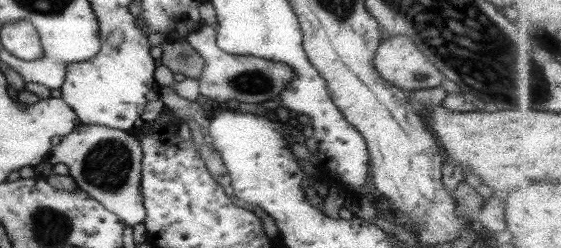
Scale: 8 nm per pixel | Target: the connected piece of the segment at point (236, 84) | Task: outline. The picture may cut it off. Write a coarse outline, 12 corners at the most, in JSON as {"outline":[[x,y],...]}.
{"outline":[[202,22],[184,39],[205,61],[199,94],[265,102],[294,77],[285,63],[219,50]]}

